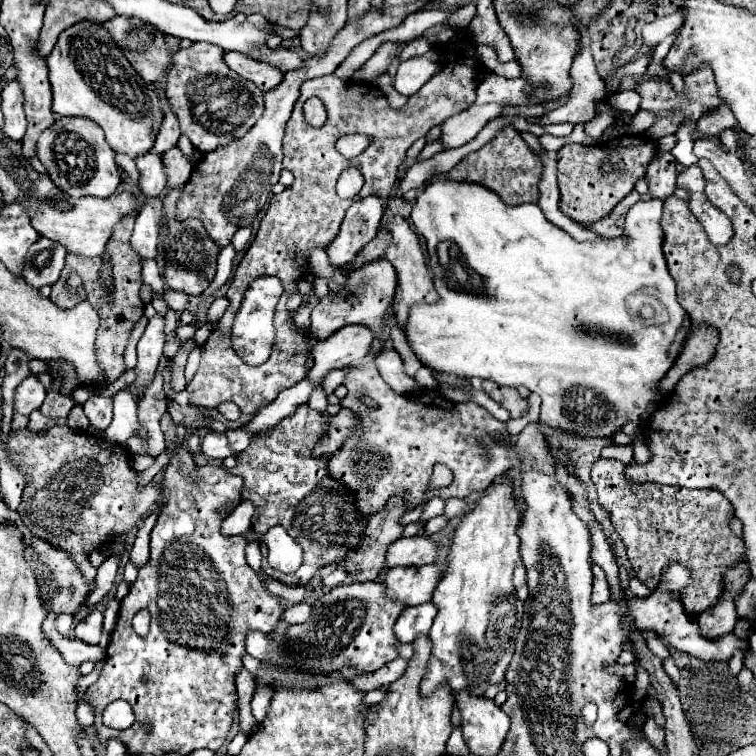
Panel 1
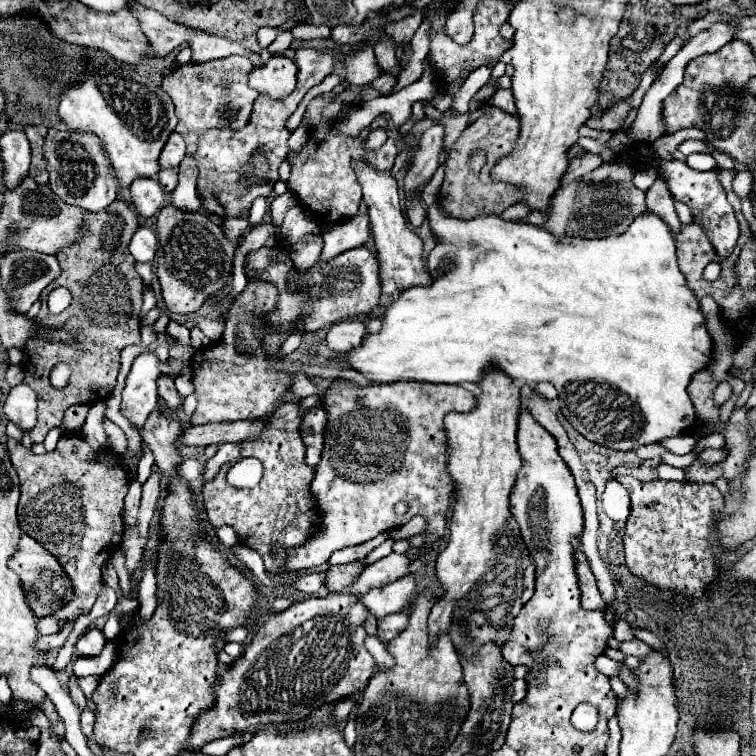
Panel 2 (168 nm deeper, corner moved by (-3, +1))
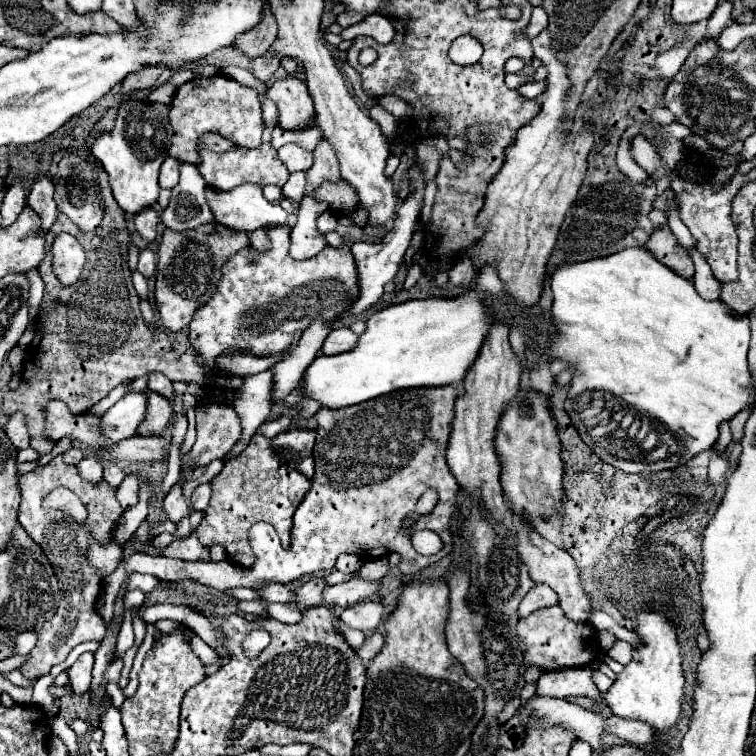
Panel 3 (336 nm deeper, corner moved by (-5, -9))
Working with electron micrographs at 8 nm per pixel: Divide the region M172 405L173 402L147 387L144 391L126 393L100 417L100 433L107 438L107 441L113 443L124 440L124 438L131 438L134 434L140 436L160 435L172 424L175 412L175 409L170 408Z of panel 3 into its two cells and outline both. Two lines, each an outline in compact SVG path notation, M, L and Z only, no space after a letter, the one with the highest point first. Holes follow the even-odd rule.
M147 387L143 392L147 399L146 412L136 432L140 436L160 435L172 424L174 419L175 409L170 408L173 402Z
M143 391L126 393L100 417L100 433L113 443L137 434L136 430L145 416L146 402Z

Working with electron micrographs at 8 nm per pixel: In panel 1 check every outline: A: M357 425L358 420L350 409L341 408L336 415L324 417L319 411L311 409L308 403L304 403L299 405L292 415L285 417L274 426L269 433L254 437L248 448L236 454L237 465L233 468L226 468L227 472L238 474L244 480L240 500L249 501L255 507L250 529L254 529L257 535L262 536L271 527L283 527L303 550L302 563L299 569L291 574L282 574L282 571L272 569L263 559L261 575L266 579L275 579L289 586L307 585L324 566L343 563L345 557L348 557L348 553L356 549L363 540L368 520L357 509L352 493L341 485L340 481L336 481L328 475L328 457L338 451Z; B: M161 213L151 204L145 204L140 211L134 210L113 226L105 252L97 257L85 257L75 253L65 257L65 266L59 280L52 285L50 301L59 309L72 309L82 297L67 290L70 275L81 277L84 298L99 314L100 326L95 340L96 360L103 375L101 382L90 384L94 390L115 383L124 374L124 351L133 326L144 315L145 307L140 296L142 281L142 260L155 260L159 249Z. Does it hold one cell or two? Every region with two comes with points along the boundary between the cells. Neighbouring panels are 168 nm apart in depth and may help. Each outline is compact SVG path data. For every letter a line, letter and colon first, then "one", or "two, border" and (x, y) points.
A: two, border (326, 417), (324, 419), (324, 432), (314, 444), (311, 454), (327, 458)
B: two, border (137, 211), (128, 243), (142, 259)

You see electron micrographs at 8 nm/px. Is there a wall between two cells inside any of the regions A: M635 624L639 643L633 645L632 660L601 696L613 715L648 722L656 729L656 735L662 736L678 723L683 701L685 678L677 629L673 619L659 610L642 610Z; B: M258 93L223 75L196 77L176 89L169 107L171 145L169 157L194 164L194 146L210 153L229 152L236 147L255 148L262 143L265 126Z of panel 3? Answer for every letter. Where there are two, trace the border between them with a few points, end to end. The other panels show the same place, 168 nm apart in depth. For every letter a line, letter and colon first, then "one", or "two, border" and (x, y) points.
A: one
B: two, border (198, 141), (204, 133), (213, 131), (224, 135), (240, 145)

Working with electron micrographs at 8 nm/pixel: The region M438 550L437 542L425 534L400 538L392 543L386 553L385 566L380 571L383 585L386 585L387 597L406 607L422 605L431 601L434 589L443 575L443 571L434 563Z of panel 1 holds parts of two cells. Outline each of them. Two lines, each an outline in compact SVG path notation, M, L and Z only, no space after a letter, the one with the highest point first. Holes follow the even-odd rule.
M412 536L397 539L389 546L384 568L380 576L386 576L390 569L405 566L422 566L434 563L439 546L431 536Z
M431 563L390 569L381 580L386 585L386 594L391 601L409 607L431 601L442 575L443 571Z

